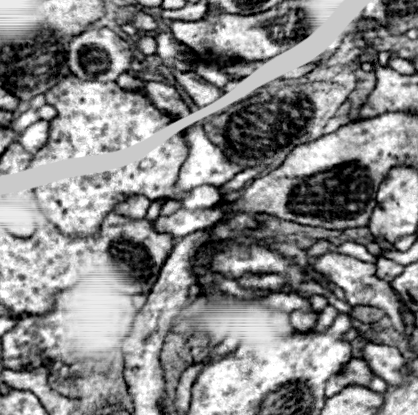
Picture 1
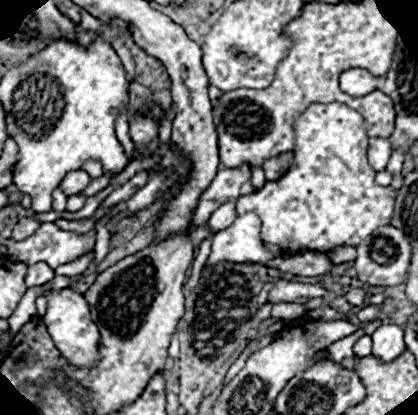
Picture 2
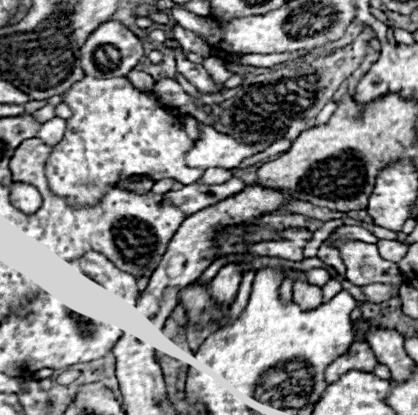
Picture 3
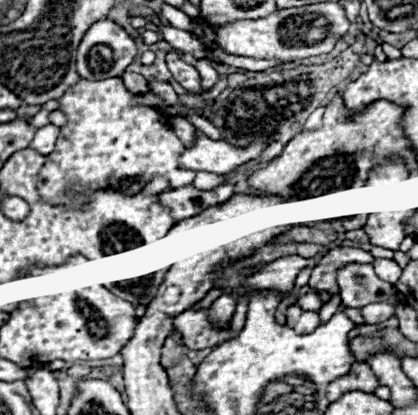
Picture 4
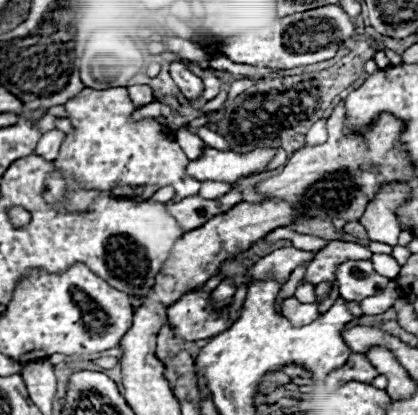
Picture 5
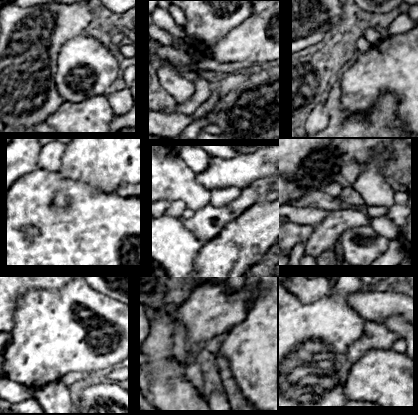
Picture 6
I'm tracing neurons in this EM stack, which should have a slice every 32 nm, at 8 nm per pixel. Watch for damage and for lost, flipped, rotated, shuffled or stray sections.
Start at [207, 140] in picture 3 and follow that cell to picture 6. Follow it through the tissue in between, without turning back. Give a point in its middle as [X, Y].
[242, 171]

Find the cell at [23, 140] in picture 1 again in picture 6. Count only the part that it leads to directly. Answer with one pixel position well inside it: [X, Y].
[51, 156]

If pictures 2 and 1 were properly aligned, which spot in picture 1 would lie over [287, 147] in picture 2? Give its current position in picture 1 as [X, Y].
[114, 214]

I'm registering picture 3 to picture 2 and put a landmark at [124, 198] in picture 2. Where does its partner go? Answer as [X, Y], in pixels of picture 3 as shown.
[282, 245]

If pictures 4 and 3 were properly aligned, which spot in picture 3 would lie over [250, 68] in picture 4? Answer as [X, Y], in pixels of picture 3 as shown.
[259, 64]

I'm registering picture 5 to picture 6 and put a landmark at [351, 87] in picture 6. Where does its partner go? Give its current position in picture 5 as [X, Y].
[354, 109]

